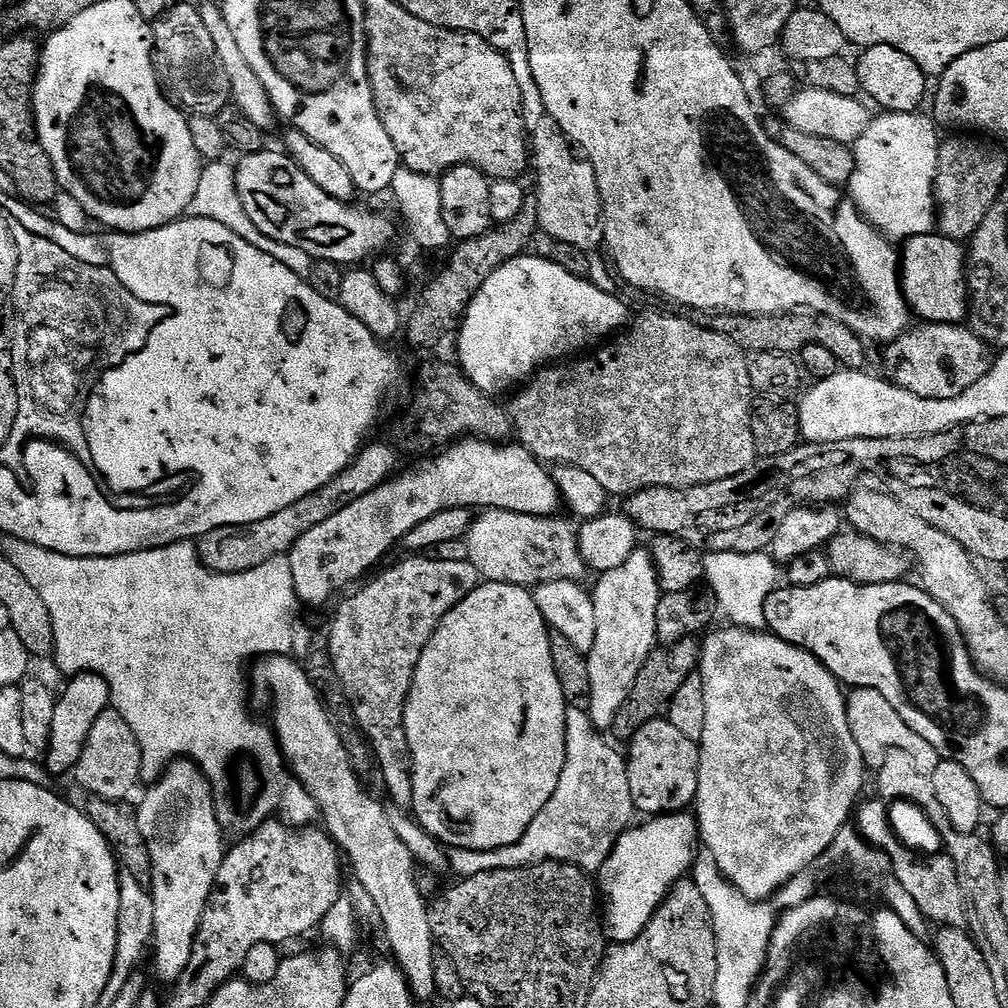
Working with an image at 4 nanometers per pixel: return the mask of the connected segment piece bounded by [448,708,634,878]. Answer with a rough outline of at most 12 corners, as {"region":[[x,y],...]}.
{"region":[[566,714],[558,790],[519,844],[448,852],[467,878],[542,860],[599,873],[634,805],[625,757]]}

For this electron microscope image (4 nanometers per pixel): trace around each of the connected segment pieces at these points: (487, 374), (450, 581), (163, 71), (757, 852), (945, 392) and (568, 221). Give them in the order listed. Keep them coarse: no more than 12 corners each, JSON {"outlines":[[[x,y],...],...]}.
{"outlines":[[[540,256],[486,278],[458,329],[478,390],[619,333],[618,297]],[[408,559],[339,601],[326,632],[345,692],[403,717],[469,560]],[[197,5],[155,21],[163,91],[214,118],[230,81]],[[764,630],[703,637],[699,839],[772,899],[845,831],[845,689]],[[925,322],[885,347],[887,379],[958,398],[992,369],[963,323]],[[547,114],[530,129],[539,231],[604,244],[596,171]]]}

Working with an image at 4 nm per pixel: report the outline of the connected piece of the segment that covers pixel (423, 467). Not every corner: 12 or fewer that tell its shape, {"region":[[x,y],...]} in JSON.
{"region":[[461,438],[306,530],[287,553],[320,608],[442,510],[556,516],[519,442]]}

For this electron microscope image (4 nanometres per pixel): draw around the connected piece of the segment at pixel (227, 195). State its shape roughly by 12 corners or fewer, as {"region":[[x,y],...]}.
{"region":[[201,167],[187,215],[222,222],[294,274],[307,277],[306,250],[266,238],[242,206],[236,169]]}

